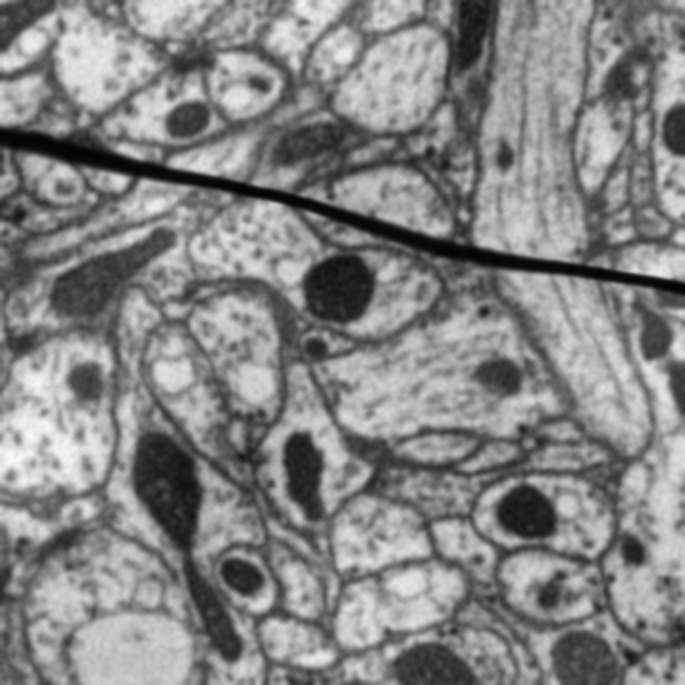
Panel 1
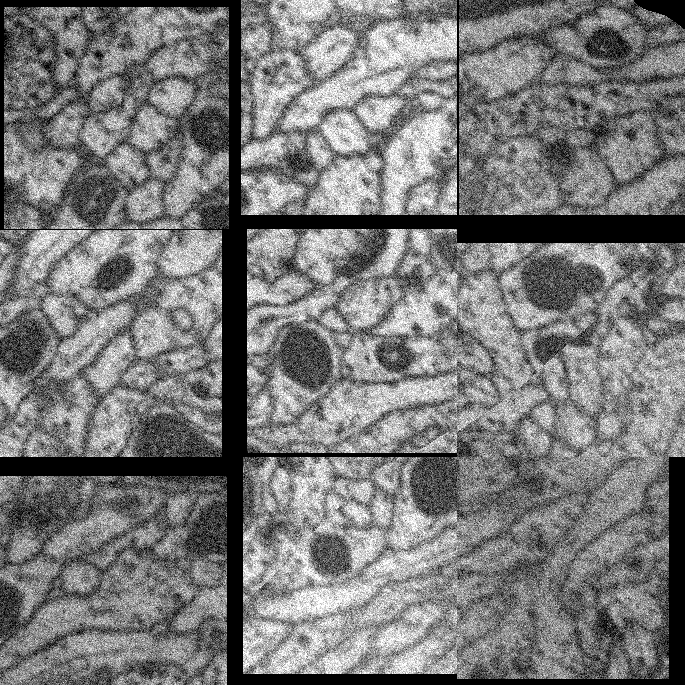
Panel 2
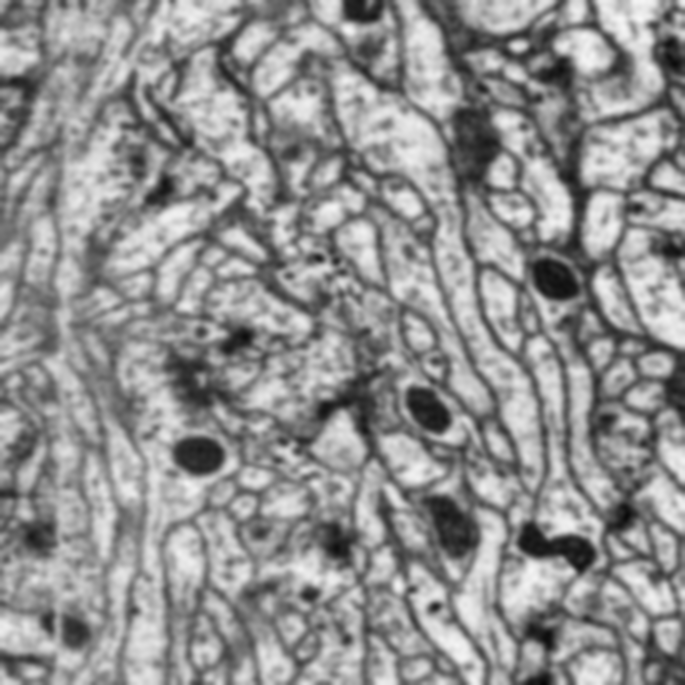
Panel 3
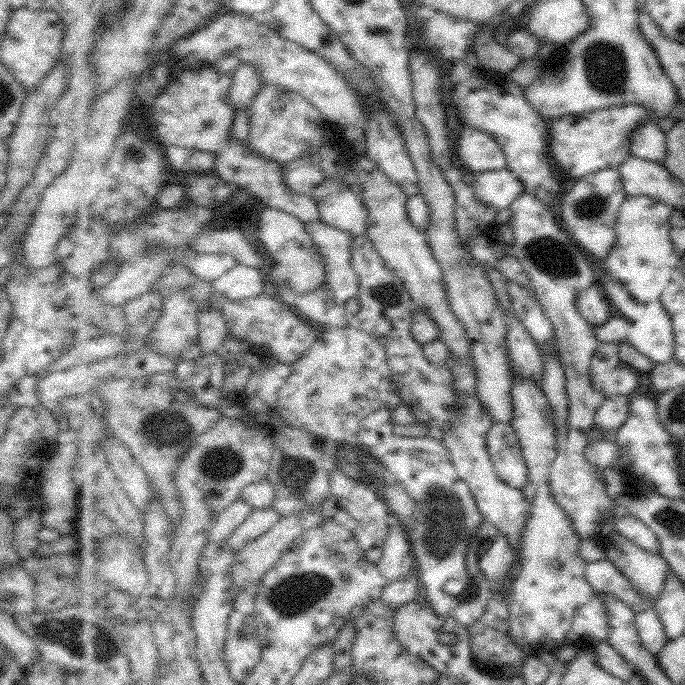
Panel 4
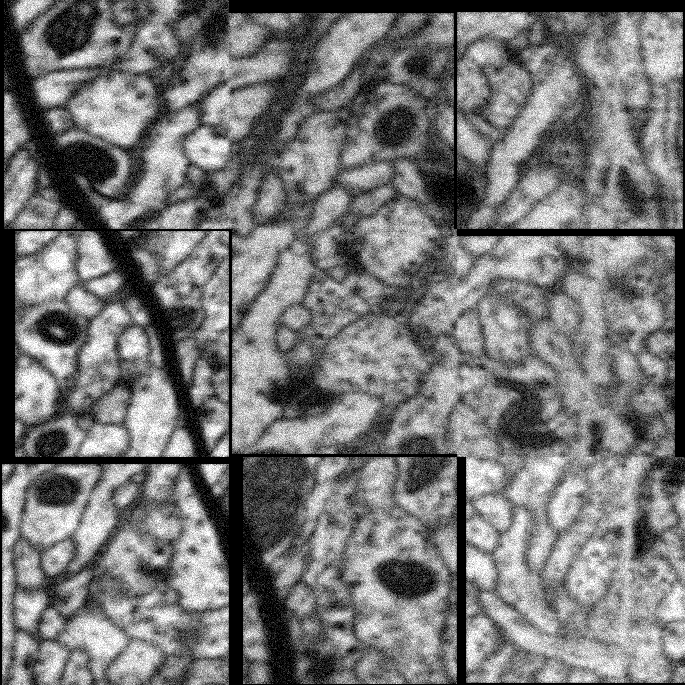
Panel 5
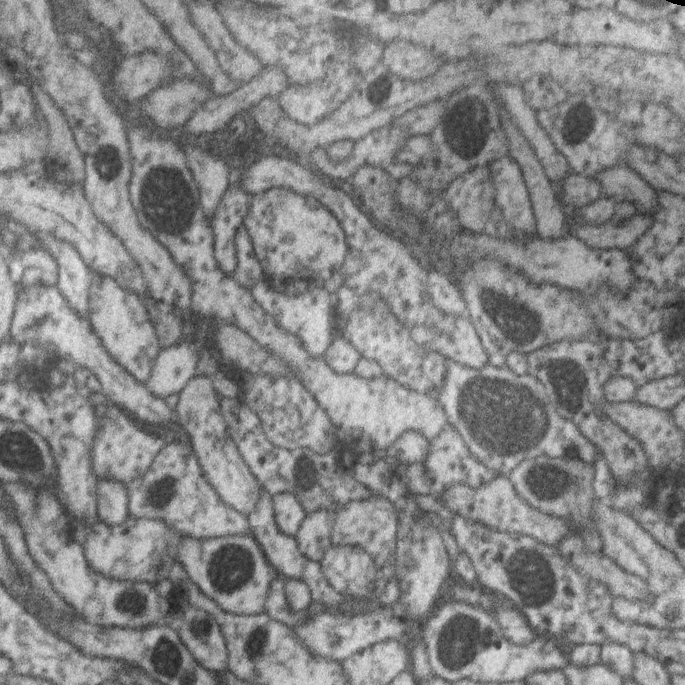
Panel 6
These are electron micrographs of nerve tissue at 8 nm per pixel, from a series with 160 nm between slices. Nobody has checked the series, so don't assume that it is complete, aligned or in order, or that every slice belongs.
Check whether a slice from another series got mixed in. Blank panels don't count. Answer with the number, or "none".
1

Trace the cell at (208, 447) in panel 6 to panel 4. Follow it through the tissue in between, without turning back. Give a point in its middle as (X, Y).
(594, 307)

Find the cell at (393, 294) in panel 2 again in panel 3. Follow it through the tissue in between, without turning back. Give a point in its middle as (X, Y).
(420, 335)

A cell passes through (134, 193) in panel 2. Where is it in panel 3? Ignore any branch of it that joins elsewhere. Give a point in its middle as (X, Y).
(649, 395)

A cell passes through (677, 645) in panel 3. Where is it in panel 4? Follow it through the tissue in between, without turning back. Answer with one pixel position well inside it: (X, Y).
(650, 632)

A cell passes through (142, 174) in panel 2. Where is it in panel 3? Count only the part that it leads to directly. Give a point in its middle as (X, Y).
(660, 363)

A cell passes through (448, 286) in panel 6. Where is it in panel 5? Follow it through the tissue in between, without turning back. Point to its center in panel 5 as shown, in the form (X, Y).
(260, 502)

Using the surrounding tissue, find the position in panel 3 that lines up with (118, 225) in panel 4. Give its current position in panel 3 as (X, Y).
(103, 213)

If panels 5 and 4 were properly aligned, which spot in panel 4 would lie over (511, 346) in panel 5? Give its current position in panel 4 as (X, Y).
(165, 371)

